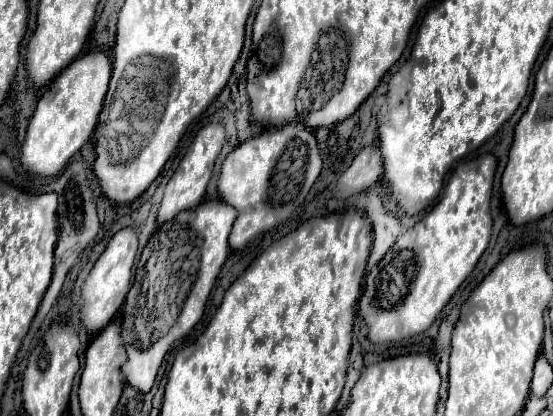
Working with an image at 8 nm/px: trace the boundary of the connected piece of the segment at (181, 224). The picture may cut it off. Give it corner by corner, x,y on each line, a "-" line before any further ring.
216,199
216,201
204,201
194,209
182,211
172,221
164,223
148,241
148,245
142,251
142,257
136,265
136,279
132,289
128,291
124,309
122,309
122,343
126,349
126,363
122,365
122,373
126,383
140,391
150,391
158,369
162,365
164,355
172,347
172,343
184,335
188,335
194,325
202,319
204,307
208,301
208,295
216,283
216,277
220,273
220,267
224,265
228,257
228,235
232,229
232,223
236,219
234,207
228,203

